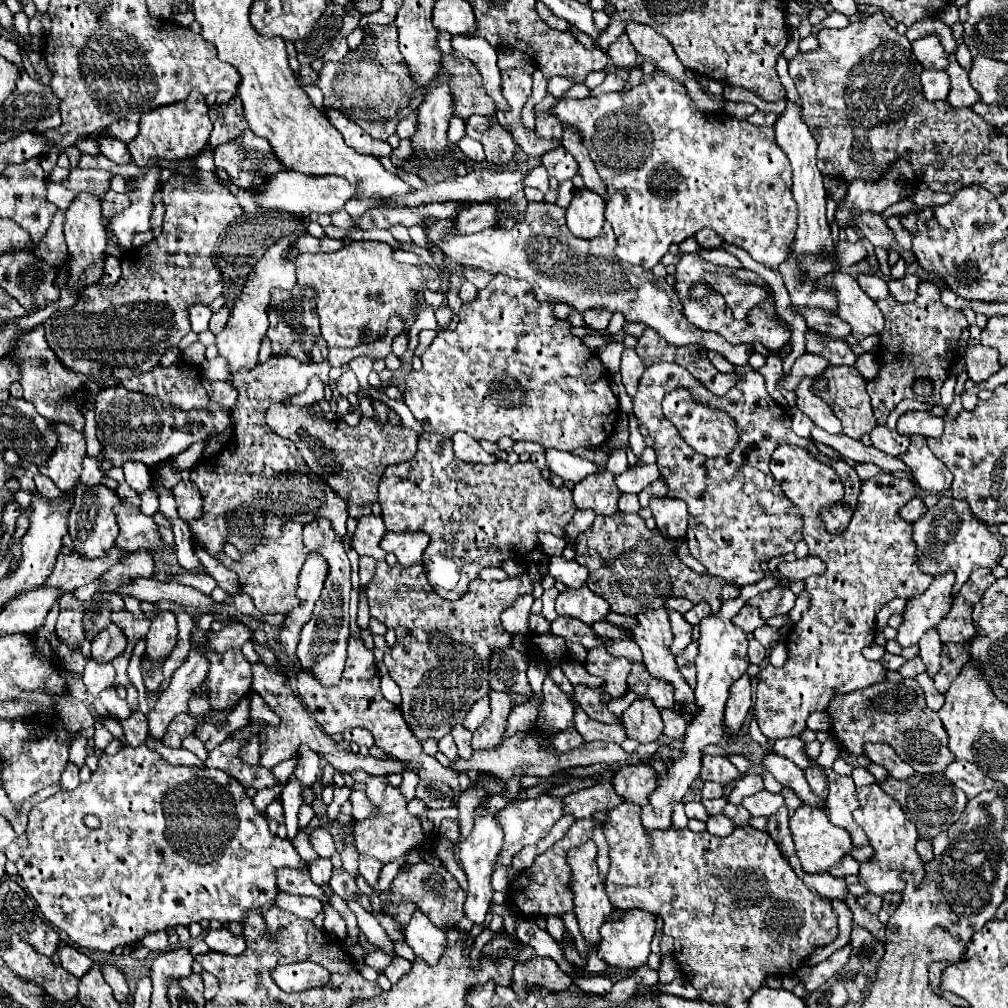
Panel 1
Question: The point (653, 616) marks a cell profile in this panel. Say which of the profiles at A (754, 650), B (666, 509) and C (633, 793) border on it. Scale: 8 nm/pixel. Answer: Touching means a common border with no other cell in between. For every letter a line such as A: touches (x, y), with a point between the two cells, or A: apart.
A: apart
B: apart
C: apart

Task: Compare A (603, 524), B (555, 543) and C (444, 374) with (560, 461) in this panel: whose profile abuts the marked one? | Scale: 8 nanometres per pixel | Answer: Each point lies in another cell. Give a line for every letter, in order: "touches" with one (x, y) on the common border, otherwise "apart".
A: apart
B: apart
C: touches (559, 449)

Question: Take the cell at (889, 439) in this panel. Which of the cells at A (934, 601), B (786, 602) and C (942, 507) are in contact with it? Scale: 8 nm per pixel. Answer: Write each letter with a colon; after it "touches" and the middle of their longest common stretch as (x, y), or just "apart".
A: apart
B: apart
C: apart

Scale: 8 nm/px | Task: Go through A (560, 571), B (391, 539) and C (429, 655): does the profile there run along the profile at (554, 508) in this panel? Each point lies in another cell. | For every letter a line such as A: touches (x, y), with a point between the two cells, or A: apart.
A: apart
B: touches (414, 531)
C: touches (437, 594)

